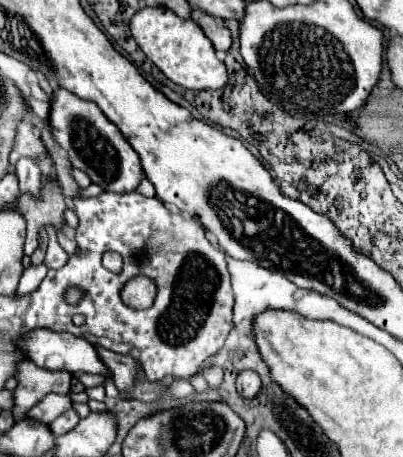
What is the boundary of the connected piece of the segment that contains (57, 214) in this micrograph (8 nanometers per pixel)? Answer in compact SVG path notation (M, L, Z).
M46 182L44 188L42 188L42 198L36 200L32 198L30 194L20 194L20 200L16 200L16 212L22 214L24 208L30 208L30 222L28 224L28 236L26 236L24 245L24 254L32 256L38 246L38 230L44 226L44 224L54 224L56 230L58 230L58 242L60 246L72 256L74 250L76 250L76 244L72 240L68 240L66 236L62 236L60 232L60 226L62 226L62 220L64 220L64 208L66 208L66 202L64 202L64 196L54 182Z

